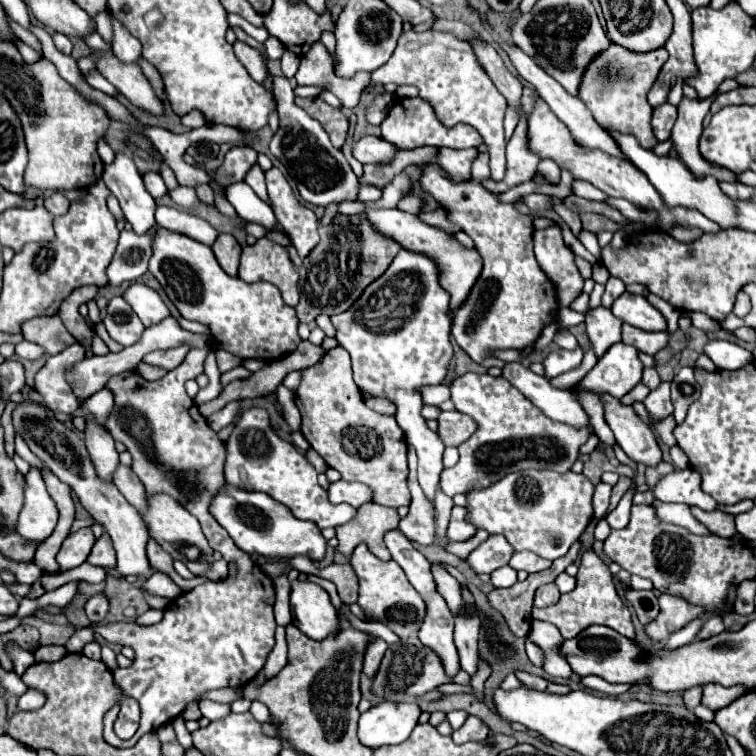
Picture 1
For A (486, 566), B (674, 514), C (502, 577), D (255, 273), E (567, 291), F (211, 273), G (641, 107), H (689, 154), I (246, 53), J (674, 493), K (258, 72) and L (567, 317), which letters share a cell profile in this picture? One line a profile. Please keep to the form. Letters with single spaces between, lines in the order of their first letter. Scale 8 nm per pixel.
A
B
C
D
E
F
G
H
I K
J
L

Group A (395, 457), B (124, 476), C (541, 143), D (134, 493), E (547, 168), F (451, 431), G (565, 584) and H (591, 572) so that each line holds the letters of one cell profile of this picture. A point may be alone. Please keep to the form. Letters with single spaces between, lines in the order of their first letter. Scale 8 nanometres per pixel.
A
B D
C
E
F
G
H

